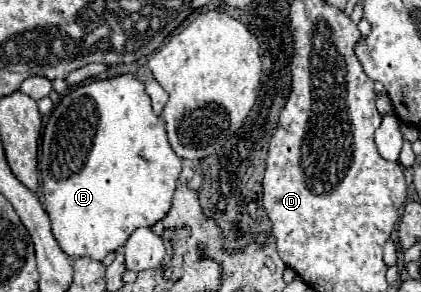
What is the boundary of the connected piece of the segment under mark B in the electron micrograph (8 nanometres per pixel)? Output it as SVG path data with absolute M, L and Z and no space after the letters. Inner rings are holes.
M121 74L121 76L115 76L115 78L87 82L83 86L77 86L75 90L71 90L67 96L61 98L61 102L53 108L51 118L49 118L49 122L45 124L45 130L43 130L39 170L41 171L45 210L47 210L49 218L51 218L53 236L59 242L61 250L67 256L73 256L73 258L75 256L91 256L93 260L103 260L109 252L115 252L117 248L121 248L127 242L127 238L139 226L153 226L155 222L159 222L161 218L165 218L165 214L171 208L171 198L173 198L175 184L177 184L179 172L181 172L181 158L171 150L171 146L167 142L163 120L159 120L159 116L155 116L155 112L151 110L151 100L149 100L149 96L145 92L145 84L141 80L137 80L133 74Z

